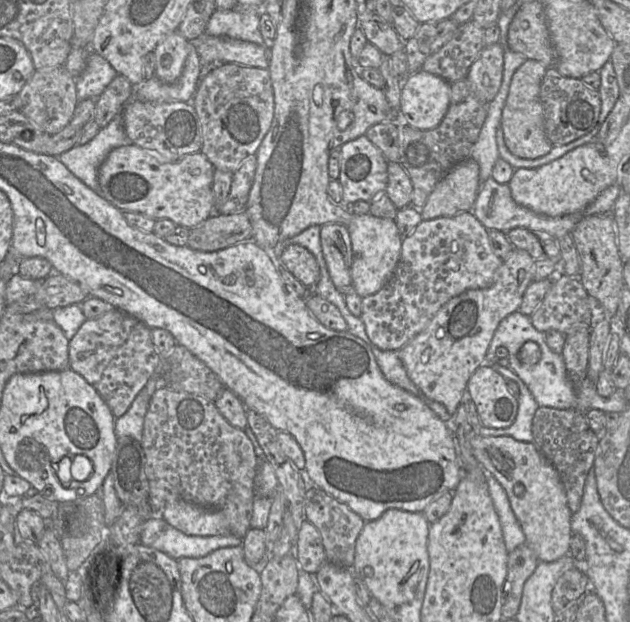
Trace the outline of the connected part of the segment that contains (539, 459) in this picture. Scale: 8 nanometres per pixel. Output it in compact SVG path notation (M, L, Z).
M474 434L472 453L483 469L490 472L504 488L511 508L526 537L526 544L534 551L539 562L553 562L570 554L571 518L566 492L560 475L553 464L537 449L534 443L521 442L510 436L484 437Z

